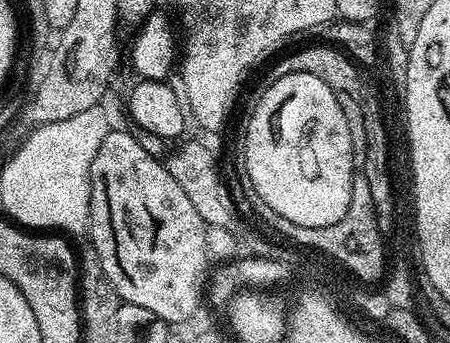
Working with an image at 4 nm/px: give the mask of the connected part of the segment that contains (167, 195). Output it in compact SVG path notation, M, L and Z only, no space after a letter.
M109 130L106 138L102 138L102 146L98 146L98 154L94 154L94 162L90 166L89 208L92 209L90 220L92 222L91 227L95 229L96 238L91 246L94 250L100 250L100 255L103 256L104 260L104 267L107 268L105 276L109 280L110 285L117 291L121 301L125 304L142 306L172 326L178 323L179 320L184 320L187 316L194 315L196 307L199 306L200 300L202 301L204 296L204 282L206 273L210 268L210 257L206 244L208 225L204 223L204 220L198 214L198 210L194 210L194 205L190 203L189 196L183 192L182 186L178 186L178 182L174 182L167 163L164 160L155 160L150 154L146 154L138 146L135 138L132 137L131 131L116 132L116 130Z

